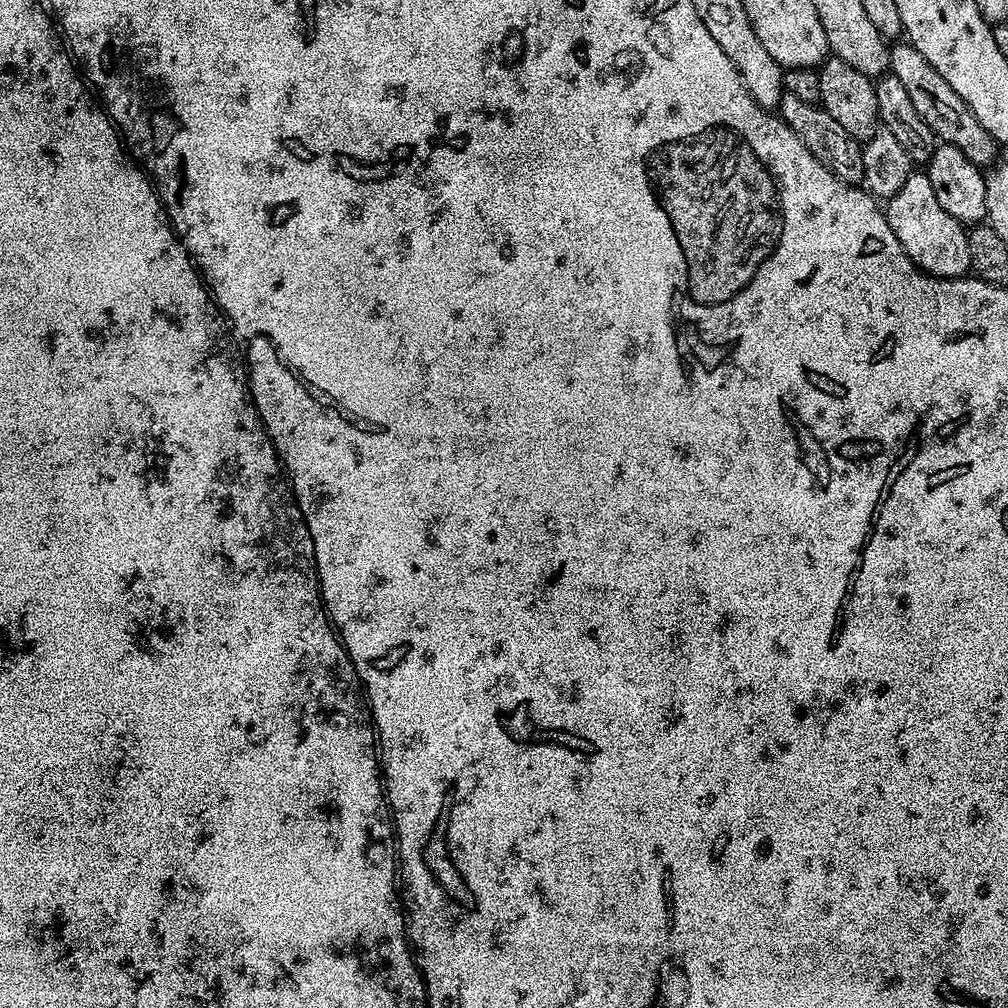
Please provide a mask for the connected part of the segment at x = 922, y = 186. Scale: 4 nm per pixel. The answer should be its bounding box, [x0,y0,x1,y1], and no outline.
[886,170,972,280]

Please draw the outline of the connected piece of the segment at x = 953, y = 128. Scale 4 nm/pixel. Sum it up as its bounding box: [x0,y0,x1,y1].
[888,43,998,166]

